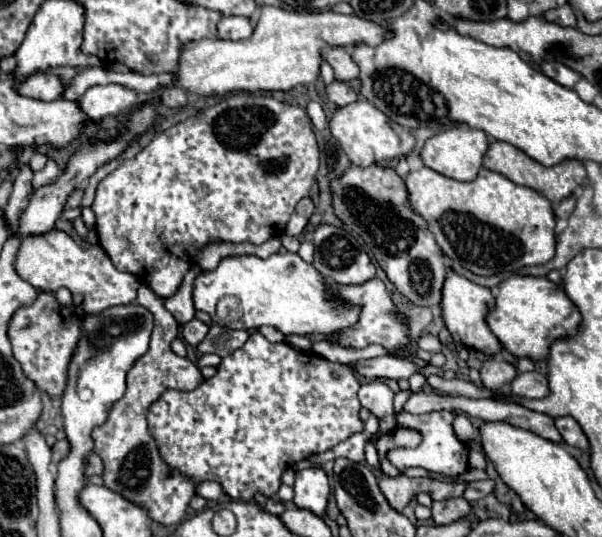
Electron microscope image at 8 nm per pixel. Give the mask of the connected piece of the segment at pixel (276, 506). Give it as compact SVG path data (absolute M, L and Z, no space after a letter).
M255 495L255 501L257 503L261 503L261 507L265 509L265 511L269 511L269 513L273 513L273 515L281 515L283 511L285 511L285 507L283 507L283 503L281 501L277 501L277 499L271 499L271 497L263 497L263 495Z

